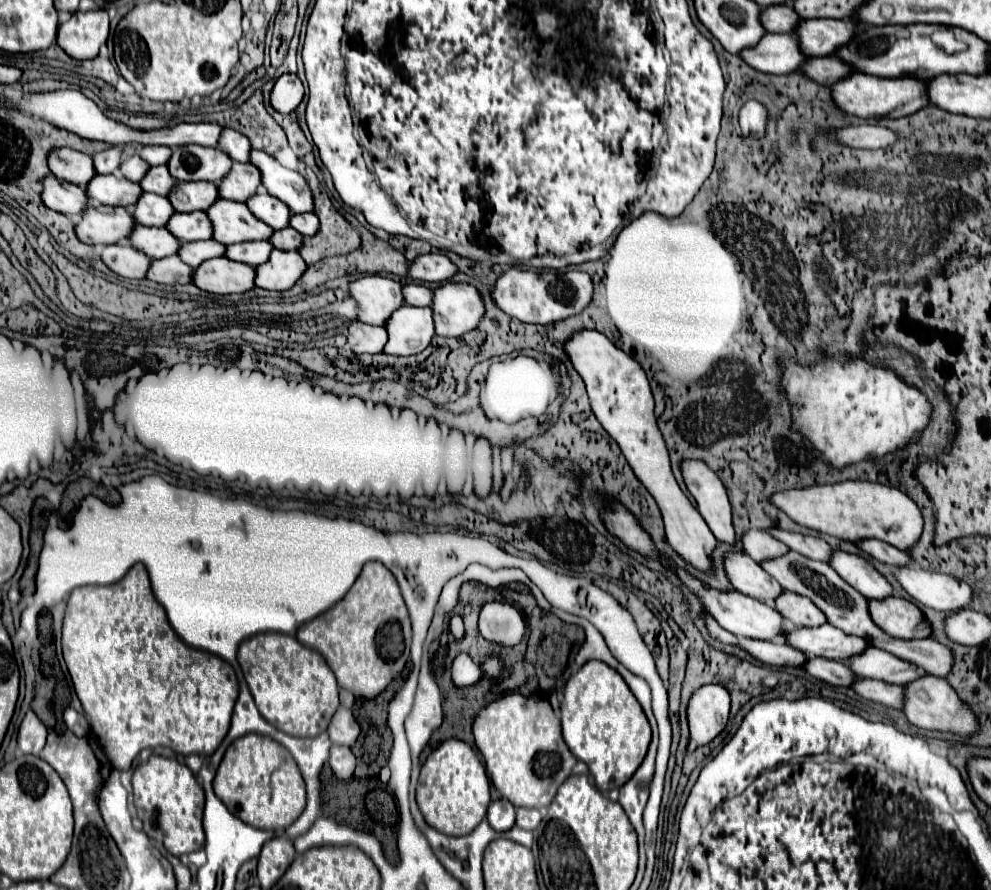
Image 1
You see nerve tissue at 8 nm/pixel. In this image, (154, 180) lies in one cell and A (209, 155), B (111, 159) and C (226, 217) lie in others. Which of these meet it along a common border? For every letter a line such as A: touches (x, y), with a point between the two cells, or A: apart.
A: touches (170, 173)
B: apart
C: apart

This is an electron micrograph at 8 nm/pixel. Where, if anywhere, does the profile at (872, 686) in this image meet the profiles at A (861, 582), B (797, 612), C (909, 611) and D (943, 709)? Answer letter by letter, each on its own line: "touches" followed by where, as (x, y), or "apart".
A: apart
B: apart
C: apart
D: touches (902, 697)

